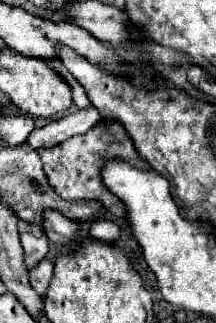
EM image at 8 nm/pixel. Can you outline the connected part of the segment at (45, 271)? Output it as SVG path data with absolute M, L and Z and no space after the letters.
M44 259L36 269L30 271L30 285L32 285L32 287L36 289L36 293L40 293L42 297L44 297L46 291L48 291L52 273L54 273L54 265L52 265L48 259Z

